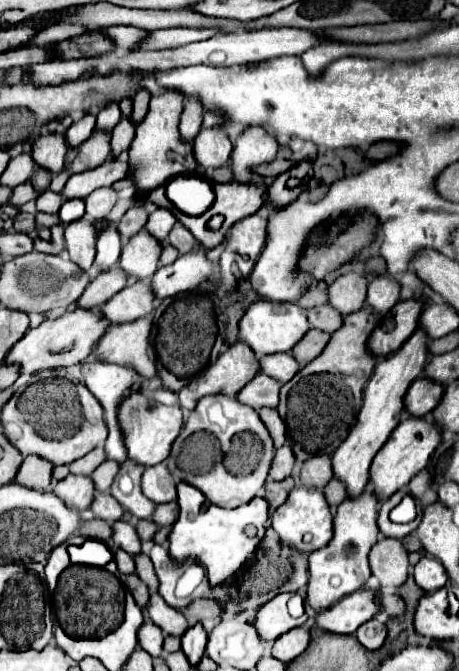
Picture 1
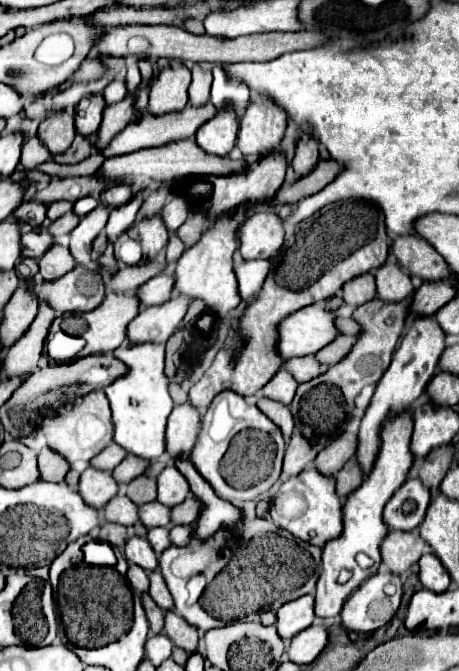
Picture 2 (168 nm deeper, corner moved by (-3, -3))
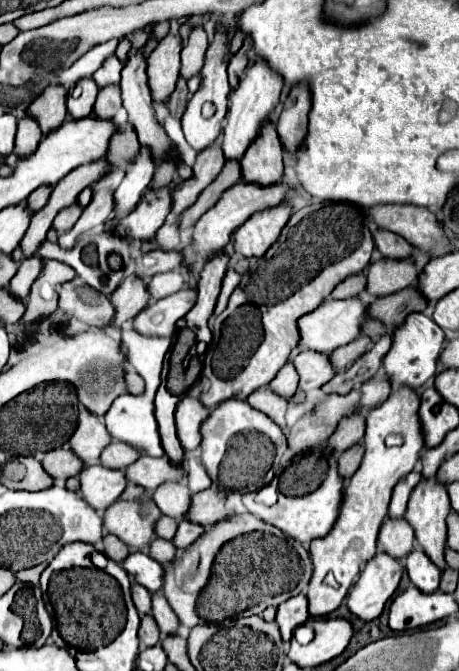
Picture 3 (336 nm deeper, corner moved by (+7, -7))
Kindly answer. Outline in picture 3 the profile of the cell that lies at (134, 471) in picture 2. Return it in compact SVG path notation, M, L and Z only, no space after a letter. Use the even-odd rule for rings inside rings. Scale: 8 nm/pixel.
M142 455L140 459L136 459L136 463L132 463L132 467L126 469L128 481L142 485L146 489L156 489L164 481L178 481L184 473L186 473L186 469L182 465L174 467L166 459L166 455L160 459Z

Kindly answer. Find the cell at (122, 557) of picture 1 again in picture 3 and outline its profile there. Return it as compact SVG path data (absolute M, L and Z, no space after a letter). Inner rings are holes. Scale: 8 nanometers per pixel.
M132 583L132 601L134 601L140 617L150 613L150 591L146 587L140 587L138 583Z

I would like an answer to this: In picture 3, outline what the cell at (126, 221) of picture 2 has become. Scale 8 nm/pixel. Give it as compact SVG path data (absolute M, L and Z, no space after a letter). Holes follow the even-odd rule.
M140 149L140 155L134 159L132 167L126 169L120 189L116 189L116 195L114 195L114 199L116 199L114 215L118 219L122 219L124 215L128 215L134 209L136 201L148 187L152 175L154 175L154 169L156 169L156 165L154 165L148 149Z

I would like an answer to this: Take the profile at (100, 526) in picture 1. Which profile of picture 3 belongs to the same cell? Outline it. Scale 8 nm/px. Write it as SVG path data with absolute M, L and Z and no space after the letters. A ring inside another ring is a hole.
M110 533L104 535L104 539L102 539L102 549L104 549L104 555L110 557L112 561L116 561L116 563L122 563L122 561L126 559L126 555L130 553L128 545L122 543L120 539L116 539L116 537L110 535Z

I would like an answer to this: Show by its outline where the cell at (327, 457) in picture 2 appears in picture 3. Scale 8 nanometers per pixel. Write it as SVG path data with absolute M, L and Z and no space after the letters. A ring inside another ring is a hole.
M360 413L342 419L338 429L336 429L336 433L328 439L328 447L332 447L332 451L336 451L336 457L338 457L348 447L354 447L356 443L362 441L364 427L366 427L364 425L364 417Z

